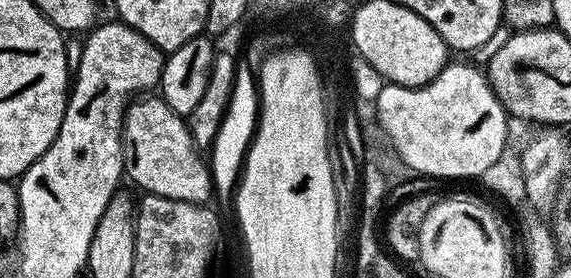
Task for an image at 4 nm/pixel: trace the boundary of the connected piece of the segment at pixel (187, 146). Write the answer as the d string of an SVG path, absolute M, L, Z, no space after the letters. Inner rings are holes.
M139 97L132 102L131 106L127 109L127 116L123 119L123 169L126 178L132 179L137 186L140 187L140 192L156 195L157 197L169 197L173 201L189 201L190 203L202 203L206 204L208 202L207 198L212 198L213 186L212 186L212 170L209 166L208 160L203 159L201 156L200 148L195 146L193 137L191 136L191 130L187 128L187 121L184 116L178 115L173 109L169 109L169 105L161 97L154 97L155 99L147 99L151 97Z

